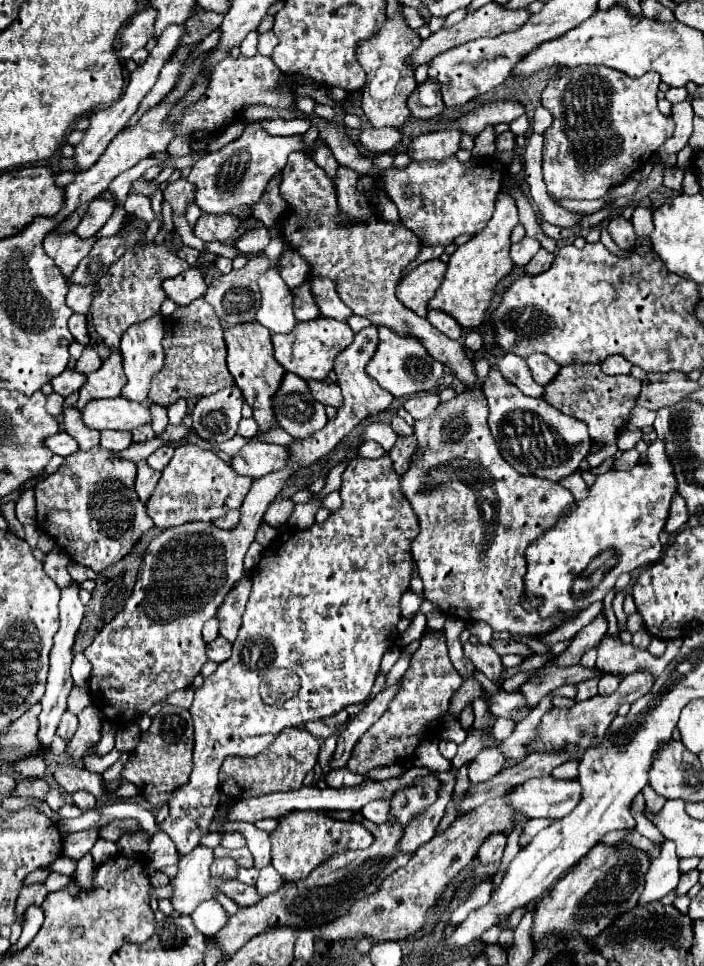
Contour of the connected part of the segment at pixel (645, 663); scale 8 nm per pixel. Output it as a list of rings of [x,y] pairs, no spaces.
[[[607,634],[597,650],[597,668],[617,674],[631,674],[637,670],[650,672],[658,678],[669,665],[669,662],[679,654],[683,640],[668,640],[663,656],[655,658],[647,650],[635,648],[633,644],[621,642],[619,636]]]

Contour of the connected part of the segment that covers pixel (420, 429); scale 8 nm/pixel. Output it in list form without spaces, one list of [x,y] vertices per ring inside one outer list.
[[[479,360],[475,368],[477,386],[473,386],[473,390],[463,390],[449,402],[439,402],[429,418],[415,420],[417,448],[411,456],[409,470],[399,482],[401,492],[413,506],[421,526],[419,536],[411,544],[411,552],[419,566],[425,598],[445,616],[461,618],[463,622],[487,622],[493,630],[507,630],[509,634],[543,636],[553,632],[553,626],[559,628],[561,624],[557,624],[557,618],[543,620],[537,616],[537,610],[521,608],[521,602],[525,600],[525,550],[539,534],[551,530],[569,514],[575,498],[561,484],[549,482],[547,478],[523,476],[503,460],[487,426],[489,406],[481,392],[481,382],[491,366],[487,360]]]

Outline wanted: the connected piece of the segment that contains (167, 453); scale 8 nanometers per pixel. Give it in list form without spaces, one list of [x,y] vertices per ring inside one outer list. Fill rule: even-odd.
[[[163,444],[163,446],[159,446],[159,448],[147,458],[147,464],[149,464],[151,468],[155,468],[155,470],[161,472],[161,470],[169,464],[169,460],[171,460],[171,456],[173,456],[173,450],[175,450],[173,444]]]

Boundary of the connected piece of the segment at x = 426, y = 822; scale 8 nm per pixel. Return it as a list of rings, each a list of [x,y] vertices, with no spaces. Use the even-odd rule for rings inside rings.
[[[443,772],[443,774],[437,774],[437,778],[443,780],[445,786],[443,786],[443,790],[439,792],[437,802],[427,810],[427,818],[425,818],[425,816],[419,816],[419,818],[415,818],[413,822],[409,822],[409,826],[405,828],[405,834],[403,834],[401,842],[399,842],[399,850],[401,850],[403,854],[415,852],[417,846],[429,842],[429,838],[433,838],[435,832],[437,832],[437,826],[439,826],[439,822],[441,822],[441,816],[443,816],[443,812],[445,812],[445,806],[447,806],[447,802],[451,800],[451,794],[453,794],[455,776]]]

